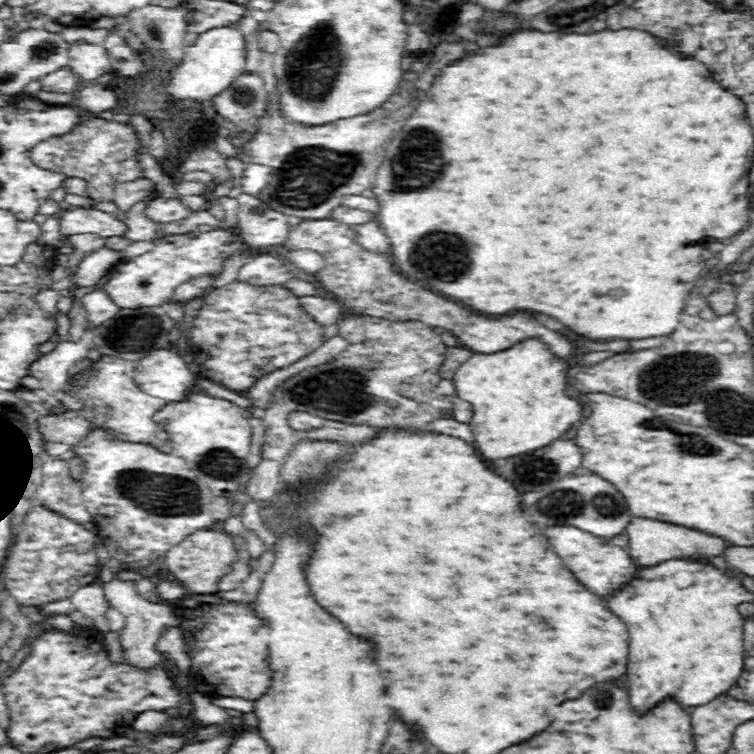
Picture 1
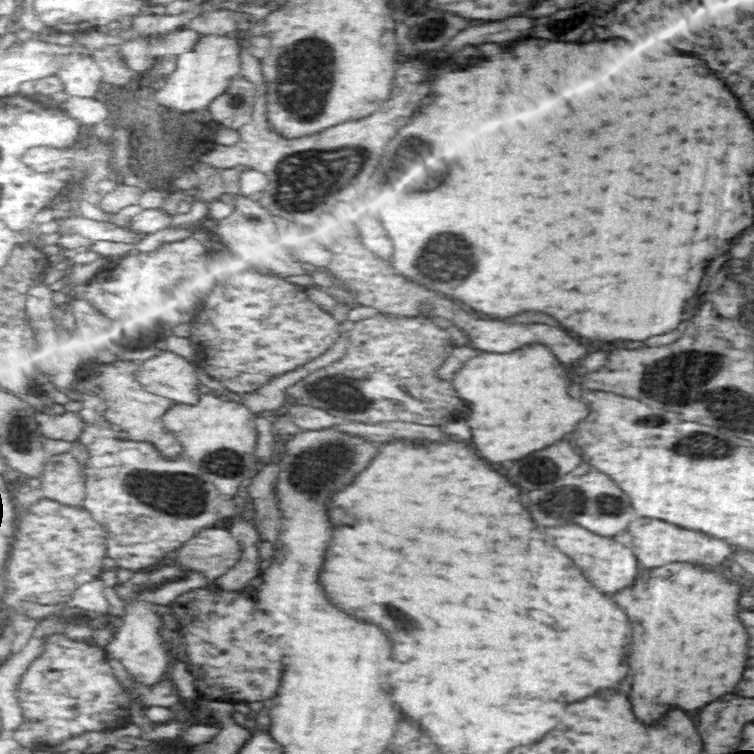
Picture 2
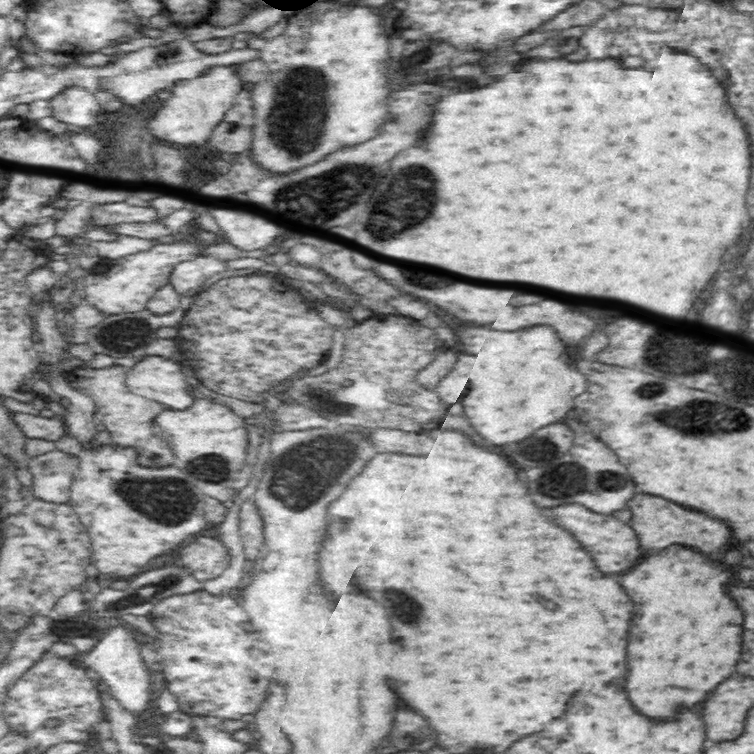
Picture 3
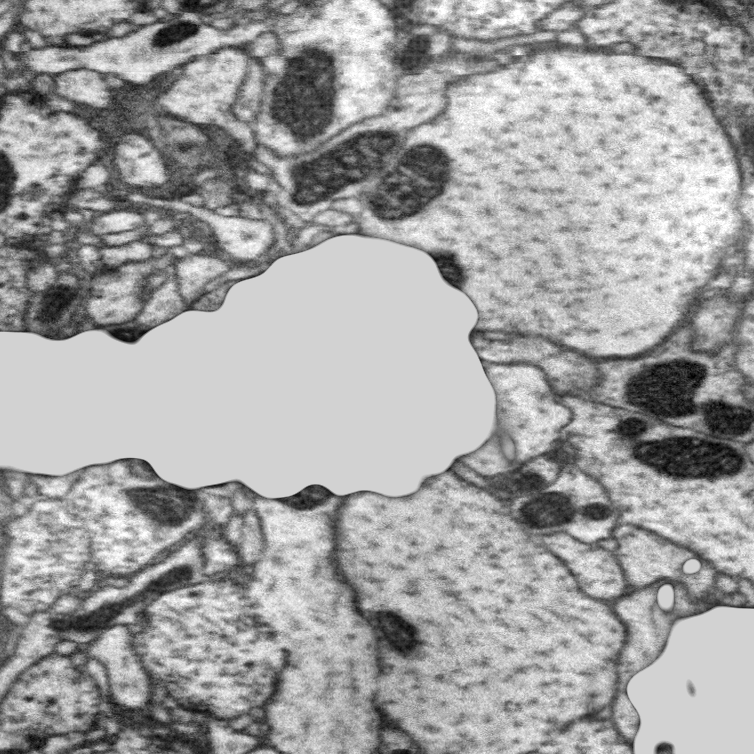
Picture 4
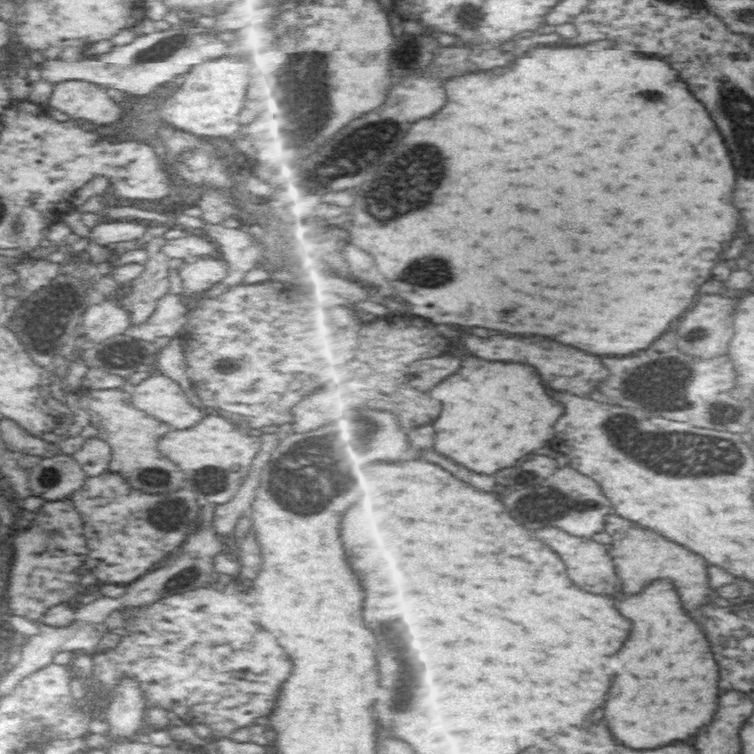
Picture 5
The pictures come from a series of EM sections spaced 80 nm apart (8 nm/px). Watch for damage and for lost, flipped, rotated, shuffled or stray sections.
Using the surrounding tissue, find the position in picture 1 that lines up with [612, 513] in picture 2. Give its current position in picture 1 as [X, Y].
[605, 517]

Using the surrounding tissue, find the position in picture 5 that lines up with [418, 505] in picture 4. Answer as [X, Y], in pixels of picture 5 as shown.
[416, 498]

